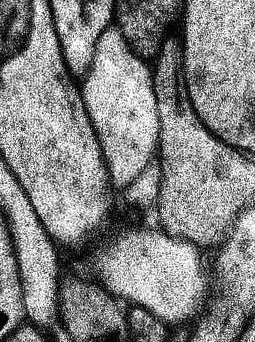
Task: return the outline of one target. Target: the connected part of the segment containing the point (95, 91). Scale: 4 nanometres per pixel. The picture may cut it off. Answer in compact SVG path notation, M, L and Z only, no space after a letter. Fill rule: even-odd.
M119 28L106 30L98 43L98 51L94 51L94 63L82 81L82 92L86 111L94 123L94 131L104 152L104 162L108 164L108 180L115 188L117 185L120 191L125 191L157 160L160 148L160 103L156 94L156 79L149 62L133 49Z

